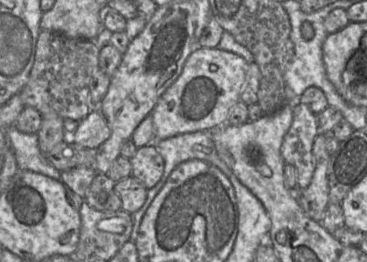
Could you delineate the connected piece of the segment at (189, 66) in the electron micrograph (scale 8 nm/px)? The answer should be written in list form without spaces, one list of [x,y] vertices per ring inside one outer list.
[[[217,47],[195,49],[179,77],[162,94],[151,113],[154,141],[225,125],[229,113],[240,100],[248,65],[241,56]]]

